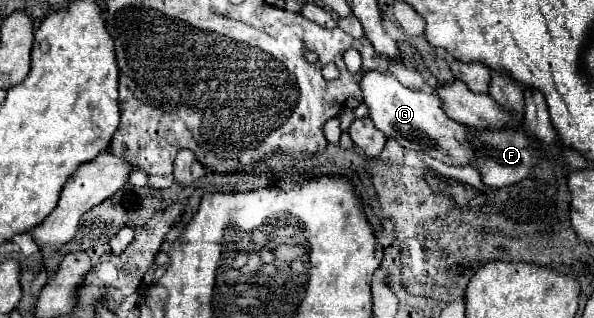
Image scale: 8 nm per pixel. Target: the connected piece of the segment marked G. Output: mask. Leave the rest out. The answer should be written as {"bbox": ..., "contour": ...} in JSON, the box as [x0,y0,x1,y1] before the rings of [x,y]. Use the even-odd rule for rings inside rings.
{"bbox":[360,70,474,166],"contour":[[[378,70],[362,74],[360,90],[374,126],[382,130],[388,138],[394,138],[400,146],[412,150],[424,150],[432,158],[452,166],[464,166],[474,162],[474,150],[468,142],[468,128],[464,124],[450,120],[444,114],[442,102],[436,94],[414,92],[402,86],[392,72],[378,72]],[[424,138],[428,142],[424,142]]]}

